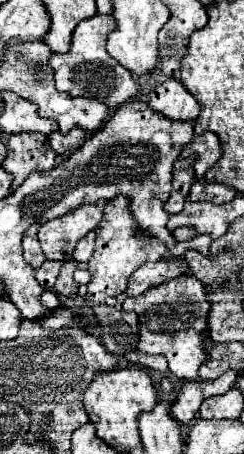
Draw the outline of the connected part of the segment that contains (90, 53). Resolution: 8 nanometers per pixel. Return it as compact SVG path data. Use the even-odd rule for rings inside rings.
M94 16L82 20L82 24L78 24L78 28L74 30L70 52L52 54L50 66L54 68L54 80L60 92L66 92L70 96L94 98L106 104L108 108L118 108L120 104L130 102L136 96L138 88L134 84L132 74L106 52L106 40L114 28L116 28L114 16Z

